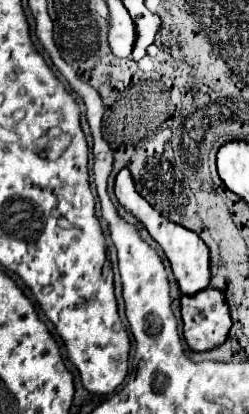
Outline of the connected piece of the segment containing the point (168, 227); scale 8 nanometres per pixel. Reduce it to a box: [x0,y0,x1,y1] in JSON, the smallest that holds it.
[115,168,211,294]

